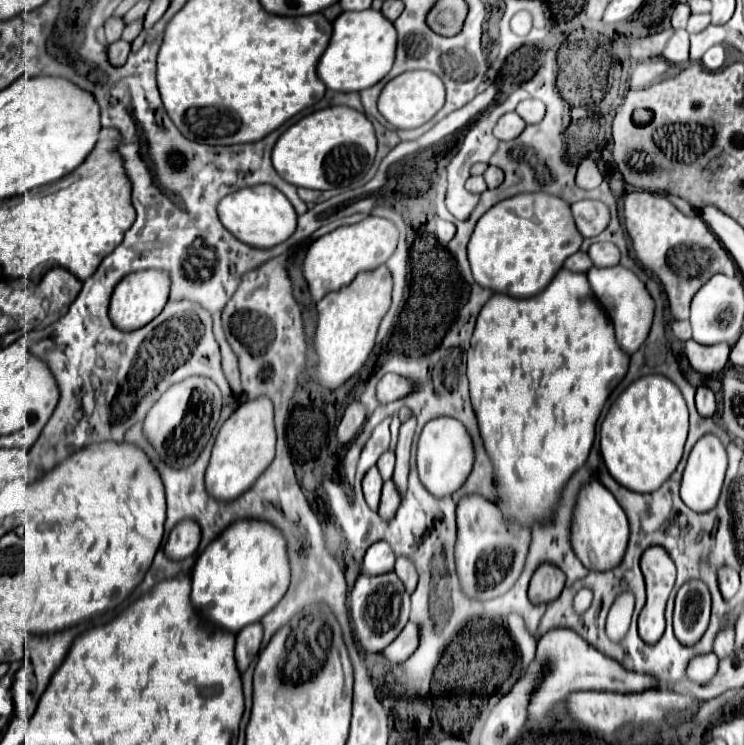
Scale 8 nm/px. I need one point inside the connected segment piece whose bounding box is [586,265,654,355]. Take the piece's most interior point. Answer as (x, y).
(623, 295)

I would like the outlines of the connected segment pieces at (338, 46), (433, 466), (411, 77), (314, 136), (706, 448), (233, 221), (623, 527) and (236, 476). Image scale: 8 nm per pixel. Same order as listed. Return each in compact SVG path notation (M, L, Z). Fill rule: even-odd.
M346 11L334 21L332 39L318 61L318 77L332 91L362 91L376 85L392 69L394 53L396 31L380 11Z
M436 417L428 421L420 433L418 439L418 451L416 451L416 467L422 485L434 495L434 497L448 497L456 489L462 487L466 477L472 471L474 463L474 447L472 439L466 433L464 425L458 419L452 417Z
M408 71L386 83L378 99L378 111L394 129L416 129L430 121L440 111L442 103L444 83L438 79L438 75L430 71Z
M336 105L314 111L288 127L274 145L272 165L284 181L296 187L318 191L354 189L372 167L374 155L376 135L372 123L364 117L364 113L344 105Z
M704 435L692 447L686 469L684 469L682 485L680 485L680 497L692 511L704 513L704 511L710 511L716 505L716 501L720 497L724 473L726 473L726 463L728 463L726 461L726 449L716 435Z
M274 185L244 187L226 195L218 203L218 217L236 239L260 249L268 249L286 241L296 229L296 211Z
M590 481L582 485L572 517L572 547L578 559L584 563L584 567L592 571L608 571L618 567L626 551L628 537L630 537L628 517L620 503L616 501L616 497L600 481Z
M258 397L254 401L242 403L220 427L210 463L204 475L206 491L218 501L232 501L240 497L246 489L254 485L254 481L262 475L262 471L274 459L276 431L274 431L274 411L272 401L268 397Z

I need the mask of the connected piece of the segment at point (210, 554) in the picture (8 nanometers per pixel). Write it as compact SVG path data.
M240 519L226 527L196 559L192 569L192 605L226 631L238 633L242 627L260 621L286 593L290 567L286 541L268 521Z

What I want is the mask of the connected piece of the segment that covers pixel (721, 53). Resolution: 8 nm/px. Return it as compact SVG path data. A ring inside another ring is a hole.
M718 43L718 45L710 47L710 49L704 53L702 63L704 63L706 69L710 69L710 71L718 71L718 69L724 65L724 59L726 59L726 51L724 51L724 47Z

